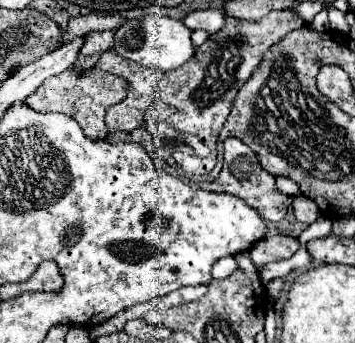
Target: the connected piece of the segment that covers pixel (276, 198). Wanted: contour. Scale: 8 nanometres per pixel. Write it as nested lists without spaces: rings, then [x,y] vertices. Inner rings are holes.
[[[231,137],[223,145],[225,145],[225,163],[223,163],[223,169],[219,173],[219,179],[209,183],[207,189],[209,191],[223,191],[223,193],[231,193],[235,197],[241,197],[247,205],[251,205],[257,211],[261,211],[261,215],[267,221],[283,221],[287,211],[289,211],[289,207],[291,207],[291,203],[293,203],[293,197],[277,191],[275,177],[261,167],[257,153],[251,147],[247,147],[243,141]]]

